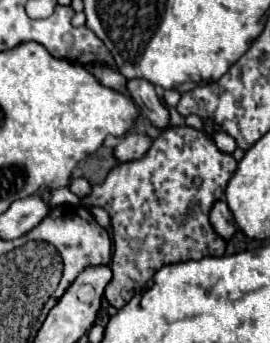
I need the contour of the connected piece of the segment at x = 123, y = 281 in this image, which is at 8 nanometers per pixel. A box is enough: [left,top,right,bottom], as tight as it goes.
[84,126,238,308]

